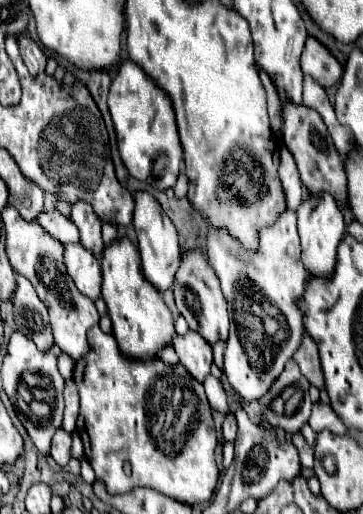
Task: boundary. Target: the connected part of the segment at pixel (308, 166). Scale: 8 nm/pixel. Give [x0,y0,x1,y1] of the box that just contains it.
[281,102,345,206]

